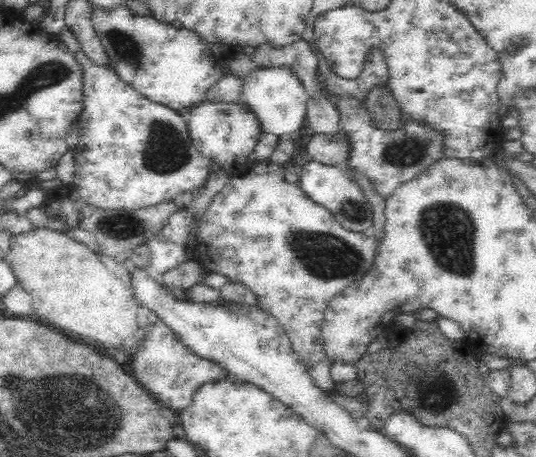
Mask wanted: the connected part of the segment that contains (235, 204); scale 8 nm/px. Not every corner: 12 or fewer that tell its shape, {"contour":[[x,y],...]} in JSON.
{"contour":[[271,158],[197,226],[201,268],[275,316],[313,384],[327,304],[373,264]]}

